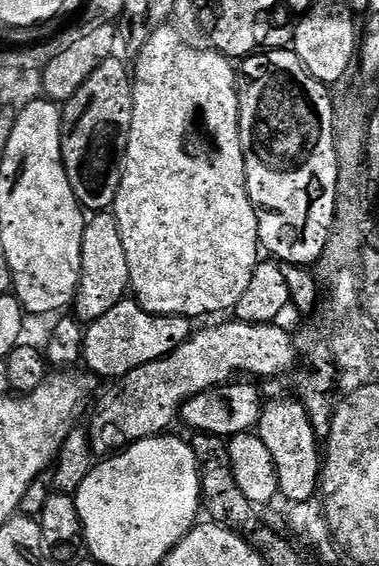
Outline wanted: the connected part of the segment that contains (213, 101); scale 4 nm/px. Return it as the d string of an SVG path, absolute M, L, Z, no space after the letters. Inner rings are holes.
M164 24L149 36L149 40L139 50L133 62L132 128L126 137L126 146L121 151L121 184L117 188L117 196L113 213L117 220L117 228L121 232L121 244L125 248L125 260L129 264L131 277L130 289L134 301L151 314L174 314L176 318L198 320L206 314L219 314L222 310L234 311L237 300L249 288L249 280L253 280L253 272L261 261L261 247L258 236L258 220L247 191L246 157L243 155L241 132L239 131L239 104L236 90L236 67L232 59L225 57L214 48L198 50L195 46L183 42L183 38L171 27ZM227 206L227 226L219 226L219 213Z

